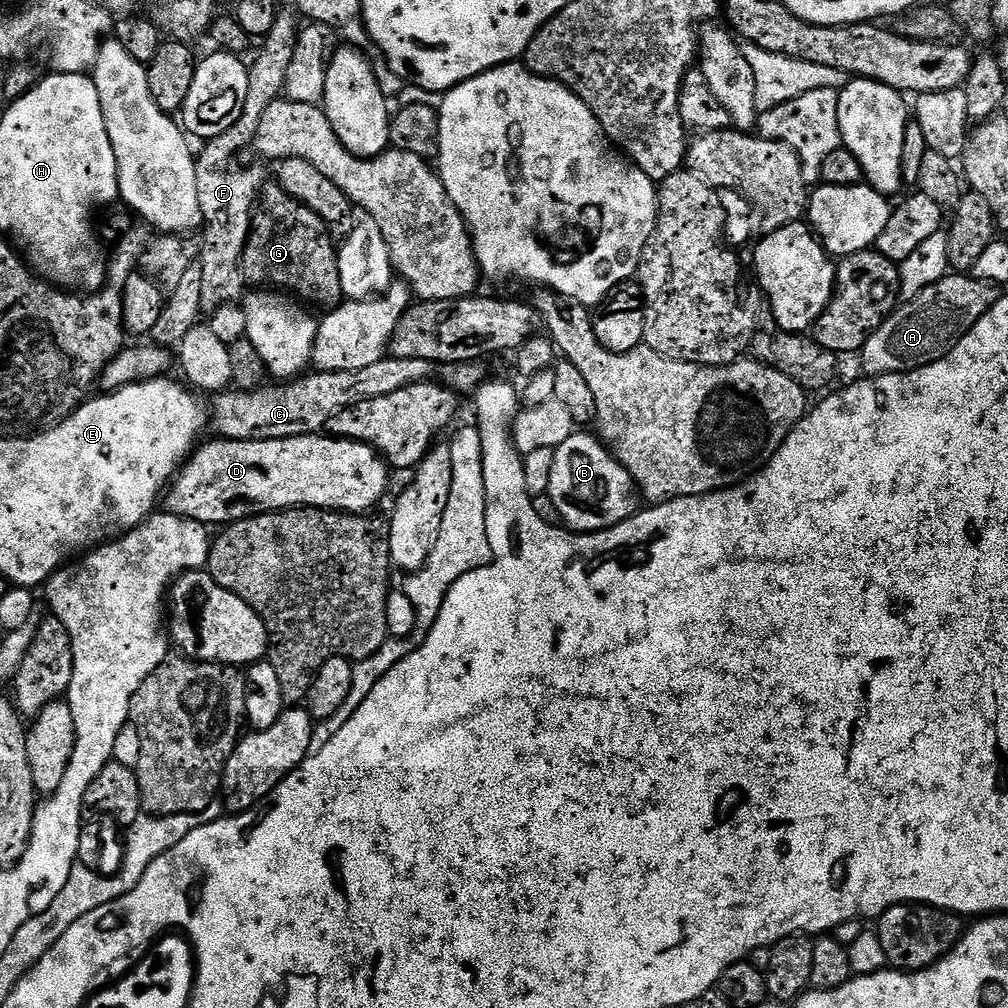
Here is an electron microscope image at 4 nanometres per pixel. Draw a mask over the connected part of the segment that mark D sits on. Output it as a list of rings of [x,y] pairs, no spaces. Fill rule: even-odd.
[[[317,434],[315,436],[295,436],[281,440],[226,440],[212,438],[209,444],[201,443],[192,455],[180,465],[170,487],[166,492],[167,511],[182,520],[196,520],[205,526],[220,524],[227,526],[236,520],[244,520],[247,516],[259,516],[261,512],[281,512],[284,508],[327,508],[329,512],[355,512],[368,514],[384,495],[390,492],[390,468],[383,456],[376,449],[361,440],[341,440],[339,436],[331,434]]]

